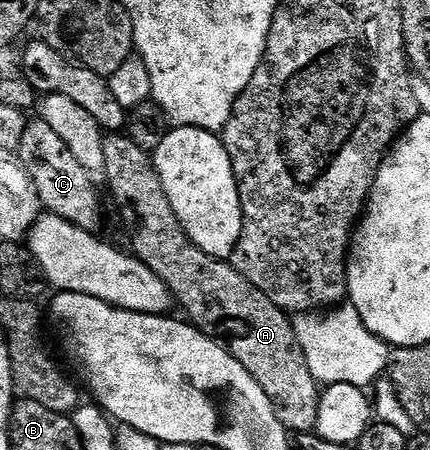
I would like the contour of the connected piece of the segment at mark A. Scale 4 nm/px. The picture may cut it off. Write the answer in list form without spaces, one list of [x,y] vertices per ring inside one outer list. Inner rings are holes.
[[[109,134],[105,138],[103,154],[105,155],[103,176],[104,179],[109,179],[109,188],[113,191],[122,214],[125,215],[129,236],[133,239],[132,255],[142,260],[155,274],[159,274],[159,278],[163,278],[174,301],[179,308],[181,304],[182,310],[186,312],[184,315],[188,317],[193,327],[220,340],[228,348],[229,353],[241,363],[243,370],[247,370],[247,374],[251,374],[251,378],[255,378],[255,382],[263,386],[263,394],[271,398],[271,406],[275,406],[279,422],[283,422],[283,426],[290,433],[312,433],[319,414],[322,389],[307,366],[307,358],[299,346],[299,338],[295,338],[292,319],[279,306],[275,306],[275,302],[271,302],[267,294],[251,286],[251,282],[247,282],[247,278],[243,278],[243,274],[239,274],[239,270],[235,270],[232,263],[203,254],[203,250],[199,250],[199,246],[191,242],[175,210],[171,210],[171,202],[167,202],[163,182],[159,182],[159,174],[155,170],[150,153],[135,146],[135,142],[128,134]]]

